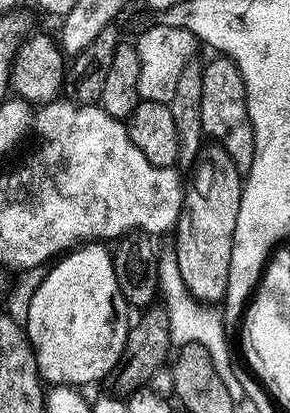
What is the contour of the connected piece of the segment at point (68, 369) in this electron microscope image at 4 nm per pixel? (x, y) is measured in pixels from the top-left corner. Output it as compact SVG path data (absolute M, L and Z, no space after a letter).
M90 240L58 257L46 269L43 284L39 284L35 296L31 296L23 330L28 337L29 345L33 347L37 370L46 383L85 388L88 382L97 382L109 373L110 377L124 359L131 325L131 307L125 303L125 297L119 288L110 247L105 246L108 245Z

